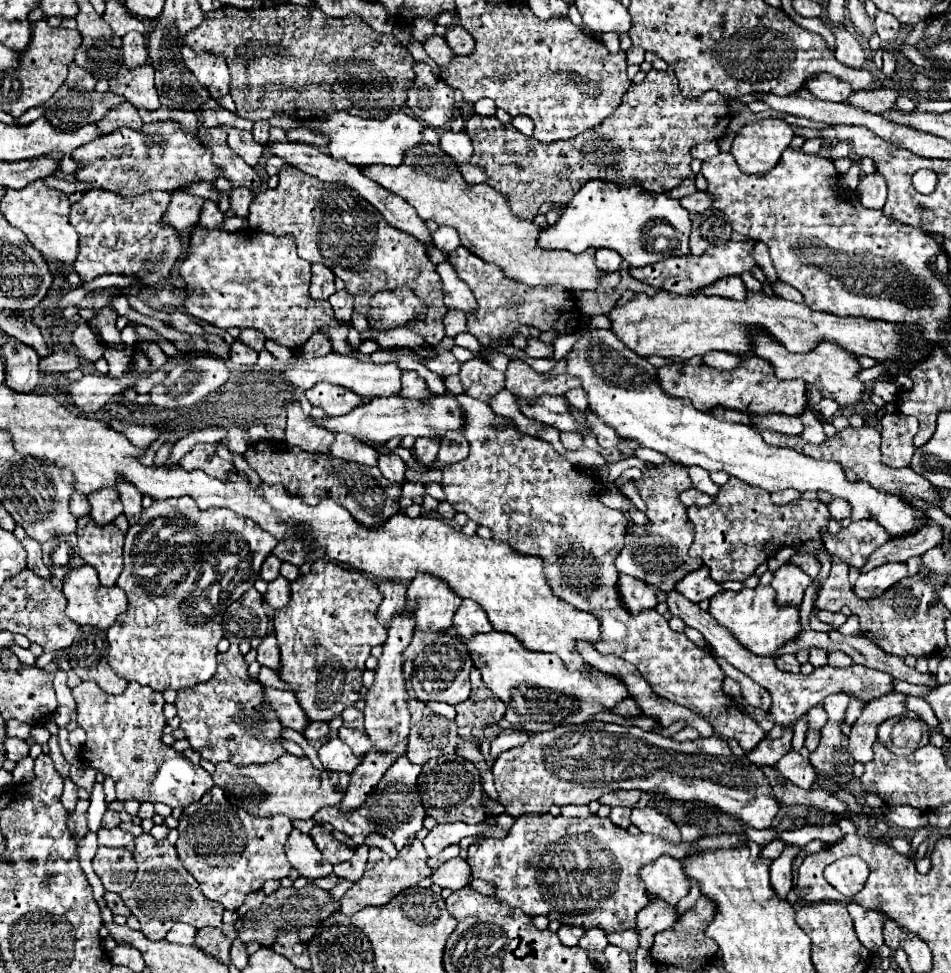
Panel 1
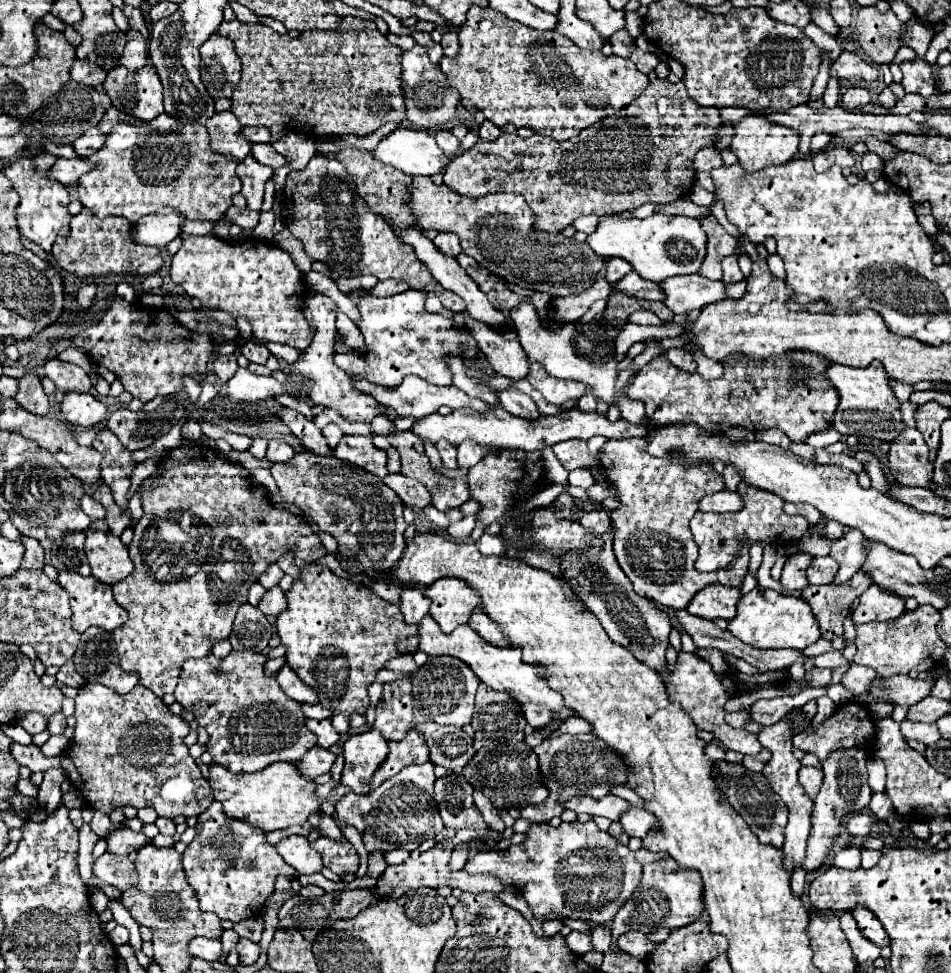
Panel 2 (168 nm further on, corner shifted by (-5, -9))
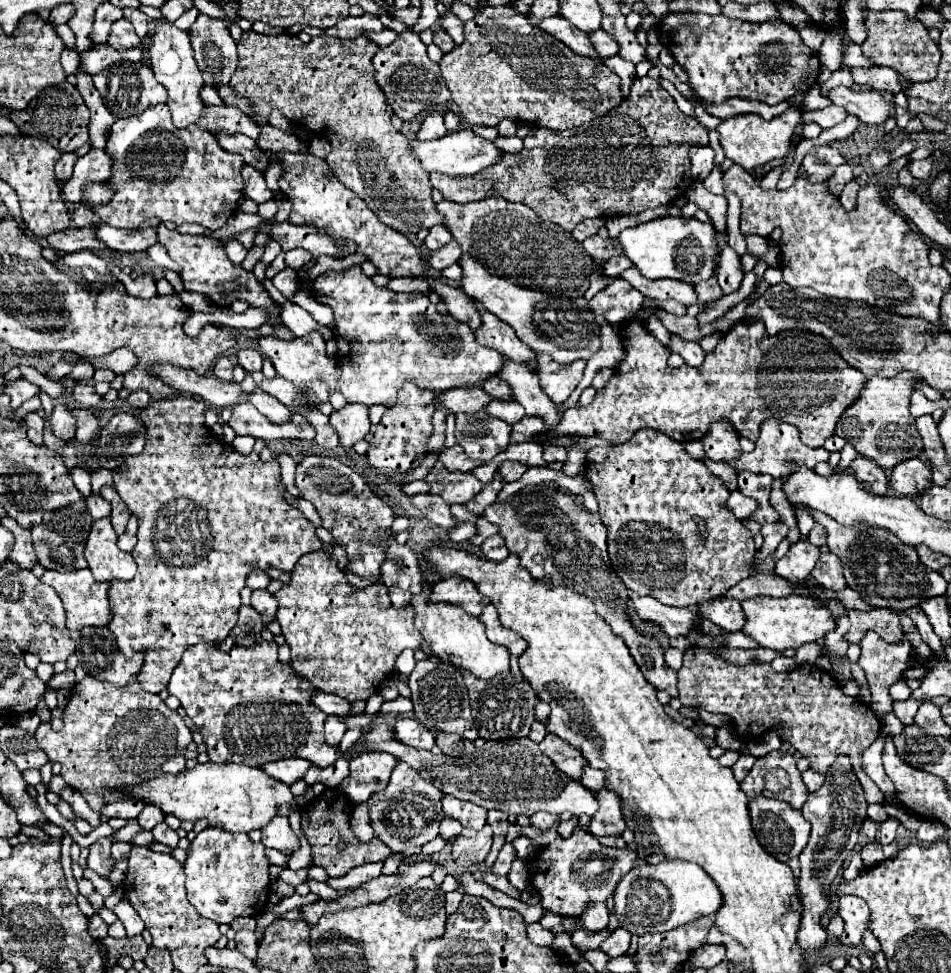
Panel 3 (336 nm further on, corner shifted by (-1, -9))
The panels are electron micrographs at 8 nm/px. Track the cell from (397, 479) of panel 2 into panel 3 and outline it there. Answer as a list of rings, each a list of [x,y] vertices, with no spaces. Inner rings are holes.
[[[419,493],[419,495],[411,495],[409,499],[431,523],[435,523],[443,529],[451,529],[457,525],[449,513],[449,505],[445,505],[445,501],[441,497],[431,495],[431,493]]]

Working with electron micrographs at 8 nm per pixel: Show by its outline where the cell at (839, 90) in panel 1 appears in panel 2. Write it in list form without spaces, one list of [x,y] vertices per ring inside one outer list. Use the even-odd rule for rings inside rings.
[[[851,87],[851,89],[847,89],[847,93],[843,95],[841,105],[843,105],[845,109],[857,109],[857,107],[863,107],[863,105],[867,105],[867,103],[871,103],[871,101],[873,101],[873,97],[871,97],[869,89],[865,89],[865,87]]]

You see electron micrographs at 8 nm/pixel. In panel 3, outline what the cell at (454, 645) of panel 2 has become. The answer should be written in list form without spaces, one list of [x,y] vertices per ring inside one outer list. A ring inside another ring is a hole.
[[[423,587],[421,597],[413,597],[411,605],[415,607],[415,627],[421,631],[425,643],[429,645],[431,653],[443,661],[449,661],[461,669],[471,671],[479,679],[493,679],[497,675],[507,675],[509,669],[509,649],[501,645],[493,645],[485,637],[485,627],[477,617],[467,615],[463,609],[457,609],[453,605],[431,605],[427,603],[429,587]]]

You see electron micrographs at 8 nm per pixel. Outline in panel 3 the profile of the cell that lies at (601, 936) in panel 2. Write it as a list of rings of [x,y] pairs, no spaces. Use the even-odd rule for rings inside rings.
[[[593,905],[593,909],[587,909],[585,913],[581,913],[581,923],[585,929],[599,933],[607,927],[609,923],[609,911],[605,905]]]

